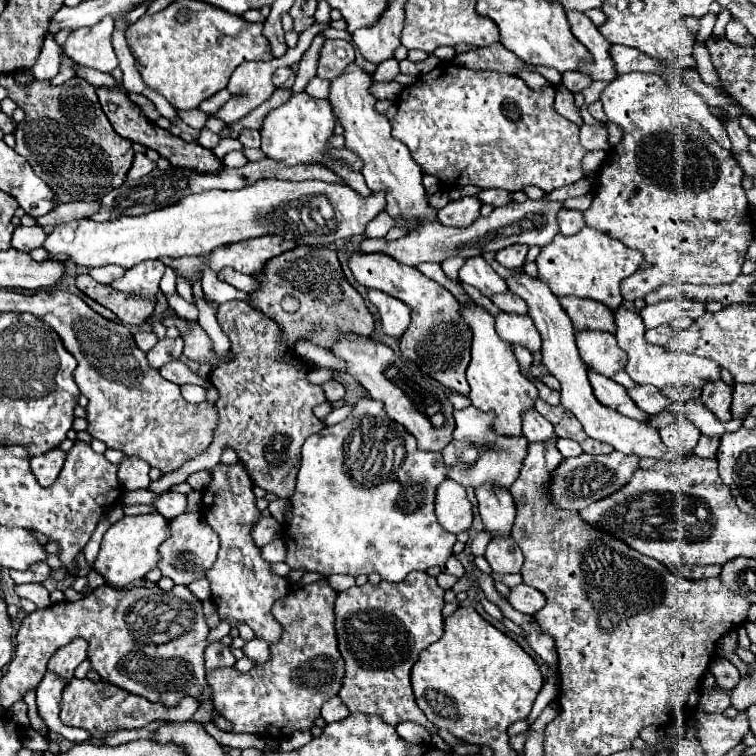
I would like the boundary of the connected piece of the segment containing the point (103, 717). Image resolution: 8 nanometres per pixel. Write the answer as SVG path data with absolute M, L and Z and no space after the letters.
M73 679L65 685L61 695L61 721L69 727L81 727L95 737L103 737L109 731L117 729L139 729L153 721L185 721L191 719L199 709L199 699L183 697L175 707L165 707L163 703L149 703L145 697L133 695L129 691L117 689L109 683L91 683L89 679Z

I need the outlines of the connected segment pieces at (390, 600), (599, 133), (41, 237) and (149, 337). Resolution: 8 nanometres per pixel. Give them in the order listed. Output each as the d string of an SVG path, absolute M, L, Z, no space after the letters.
M413 571L409 577L401 583L387 583L381 581L377 587L367 583L363 587L351 587L337 595L335 601L335 627L337 627L337 639L339 649L345 659L345 681L339 691L339 697L347 705L351 713L363 713L363 715L379 715L387 725L397 727L399 723L413 721L423 725L431 735L431 745L445 751L452 752L452 748L439 737L437 727L427 721L425 713L417 707L413 691L411 691L411 667L419 659L419 653L429 647L431 643L439 641L443 635L443 615L441 609L445 605L443 601L443 589L437 585L437 579L431 577L425 571Z
M599 123L599 125L595 125L595 127L581 125L581 145L583 145L587 151L593 151L593 149L607 149L605 123Z
M17 227L15 229L15 233L13 233L13 241L11 241L11 245L15 247L15 249L19 249L19 251L31 251L31 249L35 249L35 247L41 247L43 245L43 241L45 241L45 233L43 233L43 229L41 227Z
M135 333L133 337L135 337L137 347L139 347L141 351L145 351L145 353L147 353L149 349L153 349L153 347L155 347L155 343L159 341L155 333Z

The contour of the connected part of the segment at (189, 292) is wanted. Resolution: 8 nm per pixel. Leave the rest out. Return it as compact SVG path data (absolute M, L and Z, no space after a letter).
M177 277L177 293L191 305L195 305L195 299L193 299L193 289L191 289L191 283L183 277Z

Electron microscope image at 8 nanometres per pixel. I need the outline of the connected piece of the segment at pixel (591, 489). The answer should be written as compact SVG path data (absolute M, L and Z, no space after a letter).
M613 451L609 455L597 455L597 457L589 457L589 455L581 453L579 457L565 459L557 467L557 473L553 473L553 485L551 485L553 501L557 501L557 505L561 505L565 509L581 511L581 509L585 509L585 505L605 499L611 493L625 487L637 469L639 469L639 457L625 455L621 451Z

